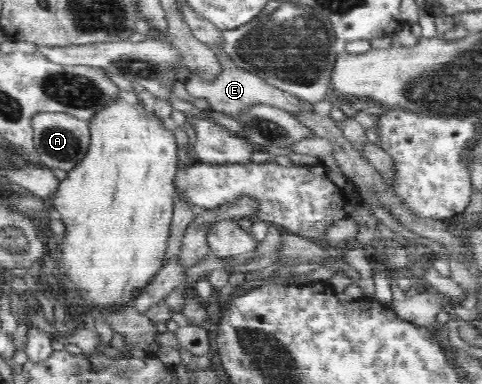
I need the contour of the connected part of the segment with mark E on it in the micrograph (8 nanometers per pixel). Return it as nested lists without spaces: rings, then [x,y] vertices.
[[[215,53],[215,55],[218,62],[220,62],[220,66],[222,66],[222,73],[216,76],[216,79],[207,81],[202,76],[191,74],[184,81],[186,91],[192,97],[208,101],[210,106],[208,110],[218,111],[218,113],[230,115],[232,118],[236,117],[238,113],[242,113],[242,111],[264,105],[290,112],[293,115],[300,111],[313,113],[313,105],[310,102],[306,102],[296,95],[288,95],[284,91],[269,85],[261,77],[253,75],[253,73],[249,73],[240,67],[234,67],[226,53]]]

